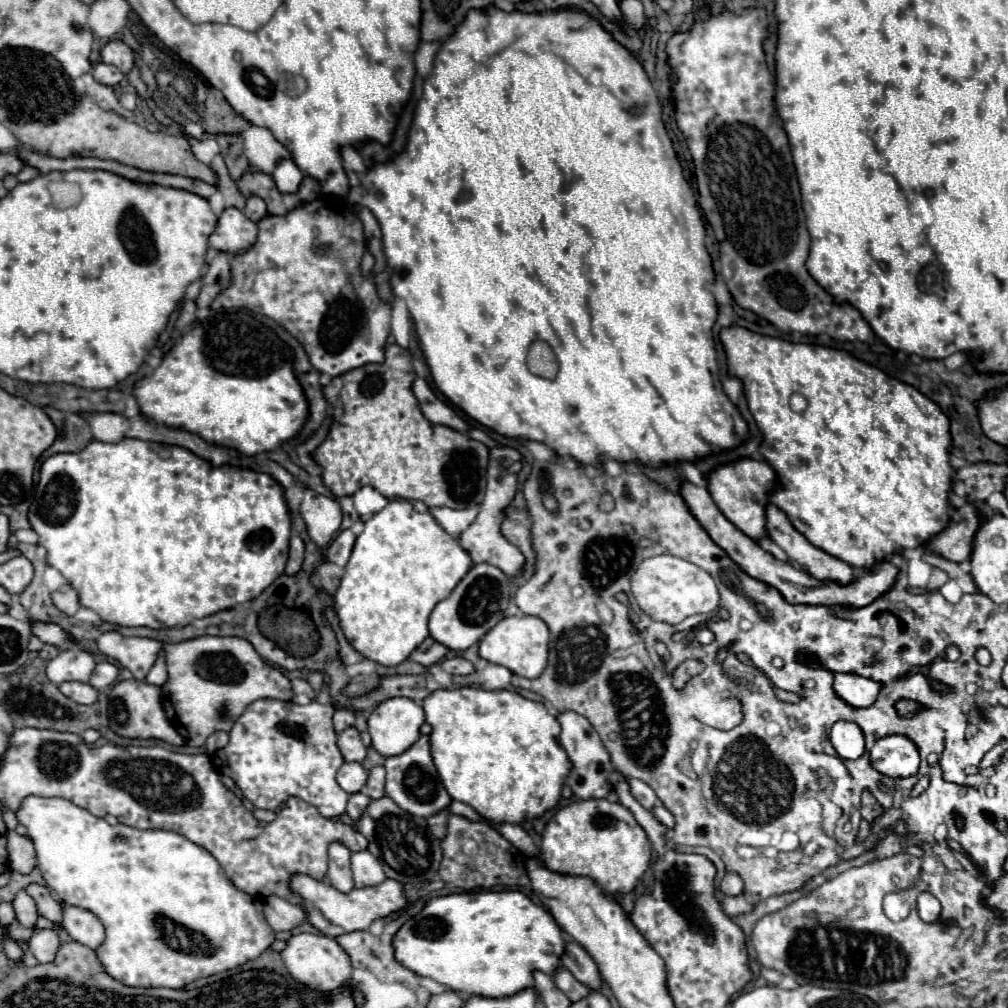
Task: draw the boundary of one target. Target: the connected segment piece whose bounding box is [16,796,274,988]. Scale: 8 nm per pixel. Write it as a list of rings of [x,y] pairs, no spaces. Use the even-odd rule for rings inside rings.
[[[28,796],[16,812],[34,842],[38,868],[48,888],[68,906],[92,912],[106,928],[104,946],[96,950],[104,970],[128,986],[186,988],[188,984],[258,958],[272,942],[274,930],[262,914],[262,906],[238,890],[216,858],[188,838],[166,830],[138,830],[124,824],[110,826],[64,798]]]

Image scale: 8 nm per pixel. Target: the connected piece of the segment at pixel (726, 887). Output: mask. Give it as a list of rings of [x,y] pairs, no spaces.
[[[728,872],[722,882],[720,882],[720,890],[726,894],[726,896],[738,896],[742,892],[742,886],[740,886],[740,876],[738,874],[732,874]]]

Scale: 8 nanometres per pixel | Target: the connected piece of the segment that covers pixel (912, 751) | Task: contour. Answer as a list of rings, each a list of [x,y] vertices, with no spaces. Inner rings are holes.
[[[886,736],[876,740],[870,750],[870,764],[884,776],[904,778],[914,776],[920,766],[918,748],[904,736]]]

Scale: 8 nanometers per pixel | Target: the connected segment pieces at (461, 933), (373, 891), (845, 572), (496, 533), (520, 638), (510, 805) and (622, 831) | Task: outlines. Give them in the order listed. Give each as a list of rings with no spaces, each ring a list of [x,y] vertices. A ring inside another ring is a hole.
[[[504,890],[504,892],[462,892],[462,894],[448,894],[448,896],[438,896],[438,898],[432,898],[426,902],[426,906],[416,914],[416,918],[410,918],[408,922],[402,924],[402,928],[396,932],[394,940],[392,940],[392,946],[394,946],[394,956],[396,960],[412,970],[414,974],[420,974],[420,976],[426,976],[426,978],[432,978],[448,988],[452,988],[454,992],[462,992],[462,994],[476,994],[476,996],[486,996],[486,998],[504,998],[504,996],[512,996],[516,992],[520,992],[520,988],[530,988],[532,986],[532,970],[542,970],[542,972],[548,972],[552,974],[558,964],[560,964],[560,954],[564,952],[564,938],[562,938],[562,930],[560,926],[554,922],[554,918],[540,906],[536,906],[526,894],[518,892],[518,890]]]
[[[294,874],[290,878],[290,890],[302,898],[302,908],[306,912],[306,920],[314,928],[318,928],[324,936],[342,936],[346,932],[366,930],[376,918],[388,916],[406,904],[402,884],[396,880],[390,880],[390,878],[386,878],[378,886],[354,888],[352,892],[344,894],[344,892],[338,892],[334,886],[330,886],[324,880],[316,880],[308,874]]]
[[[768,504],[768,536],[816,580],[830,580],[842,586],[856,580],[854,570],[848,564],[810,544],[806,536],[800,534],[788,516],[774,504]]]
[[[490,448],[490,462],[488,462],[488,470],[486,470],[488,488],[486,488],[484,504],[482,504],[482,510],[478,512],[476,520],[470,524],[470,528],[462,532],[460,544],[470,554],[474,564],[486,562],[486,564],[492,564],[492,566],[500,568],[506,576],[518,576],[522,572],[524,556],[520,554],[520,550],[516,546],[508,544],[508,540],[504,540],[504,536],[500,536],[502,510],[512,502],[512,496],[516,494],[516,474],[500,470],[500,460],[506,456],[504,452],[512,452],[512,448]]]
[[[508,616],[490,628],[480,640],[480,656],[488,662],[510,668],[524,678],[536,678],[548,660],[548,626],[536,616]]]
[[[464,686],[456,690],[436,690],[422,702],[422,706],[426,712],[426,722],[432,726],[432,758],[450,798],[472,806],[490,824],[522,824],[522,820],[538,818],[546,810],[558,806],[562,786],[572,770],[572,762],[558,740],[560,724],[556,716],[548,714],[544,704],[526,700],[508,690]]]
[[[576,800],[560,808],[542,832],[542,862],[566,876],[588,876],[608,896],[632,892],[652,860],[652,846],[634,814],[618,802]]]

